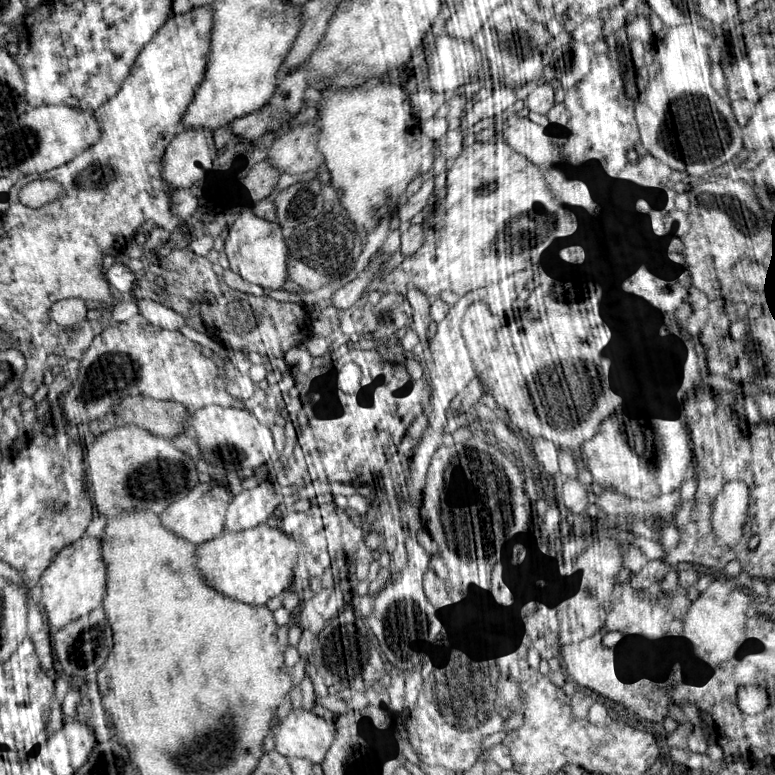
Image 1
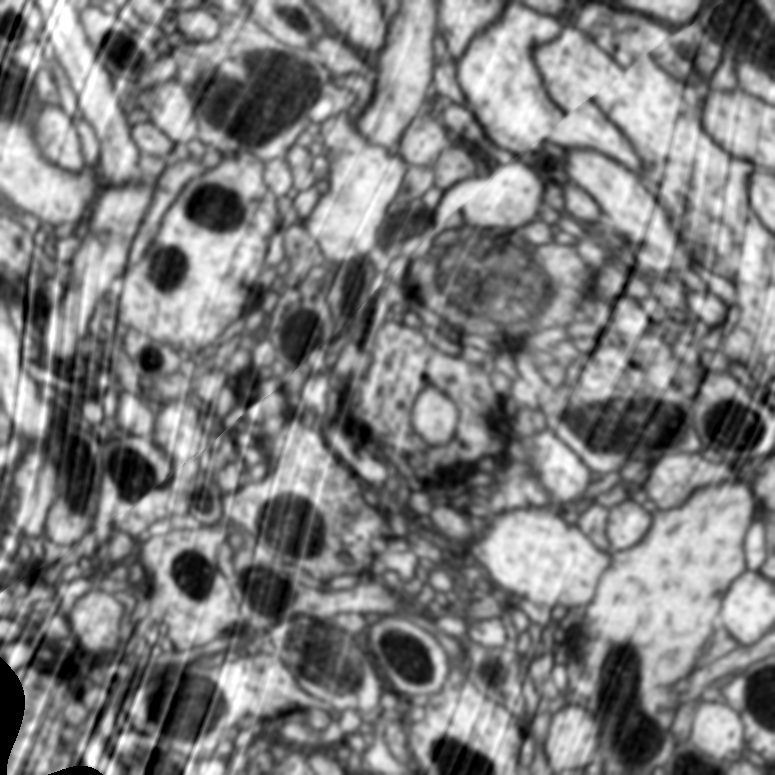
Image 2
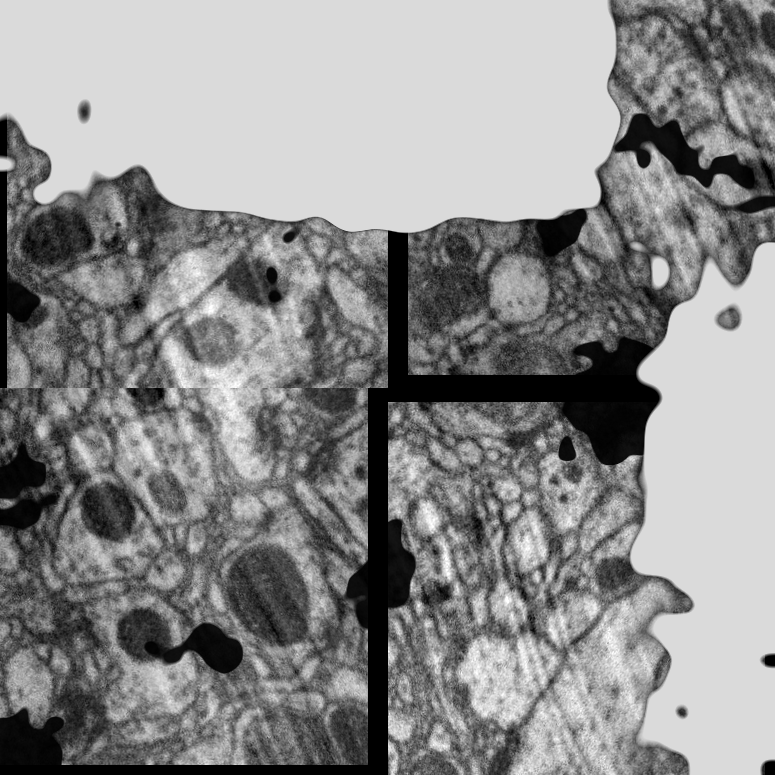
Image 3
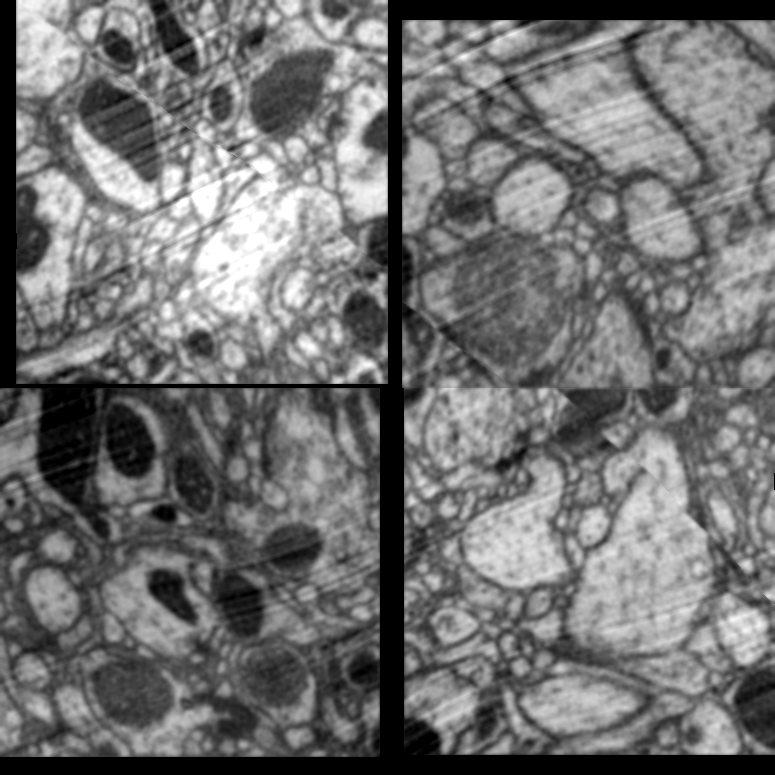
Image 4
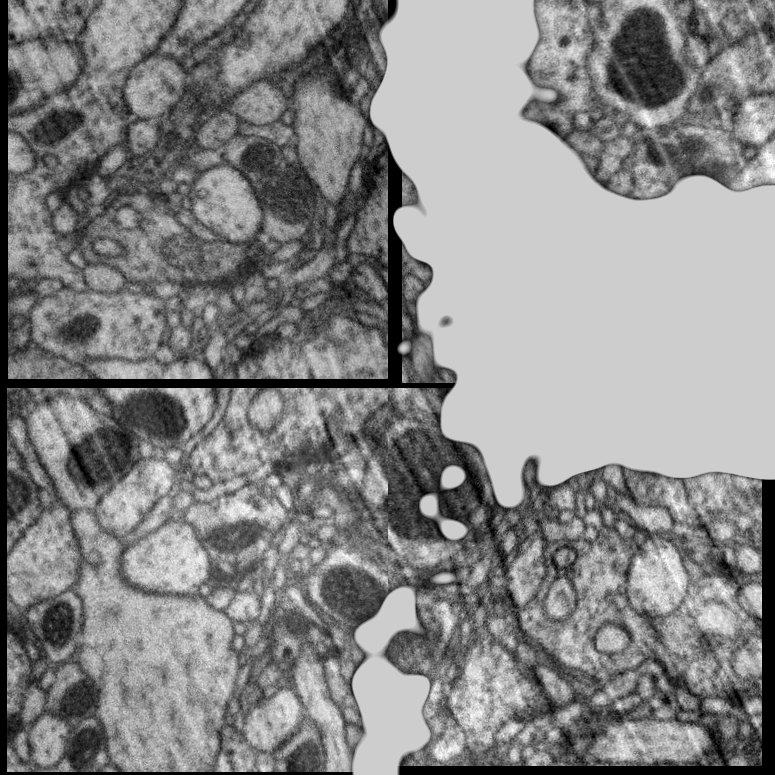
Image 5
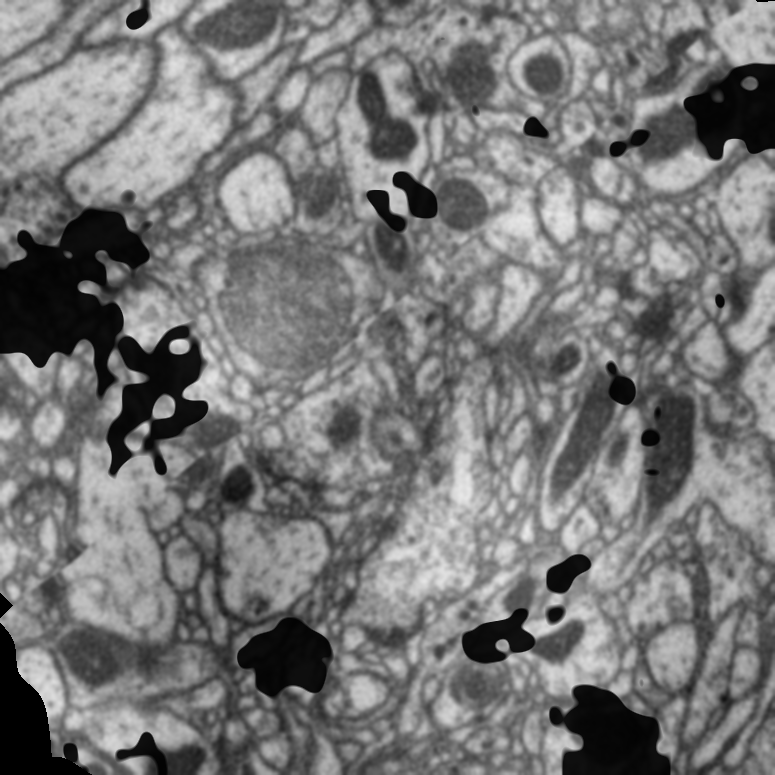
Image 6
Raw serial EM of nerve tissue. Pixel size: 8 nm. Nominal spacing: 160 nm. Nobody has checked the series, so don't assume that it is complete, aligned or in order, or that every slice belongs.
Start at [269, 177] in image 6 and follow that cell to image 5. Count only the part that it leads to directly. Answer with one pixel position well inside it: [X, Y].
[224, 204]

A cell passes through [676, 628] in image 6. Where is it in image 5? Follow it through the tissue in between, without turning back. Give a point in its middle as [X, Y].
[656, 581]

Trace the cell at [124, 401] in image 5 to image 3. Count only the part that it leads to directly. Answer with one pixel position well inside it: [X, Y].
[529, 544]

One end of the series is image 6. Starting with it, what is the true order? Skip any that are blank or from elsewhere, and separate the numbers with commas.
6, 4, 2, 3, 1, 5

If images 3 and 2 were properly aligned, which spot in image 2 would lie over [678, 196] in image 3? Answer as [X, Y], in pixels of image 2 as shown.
[679, 144]

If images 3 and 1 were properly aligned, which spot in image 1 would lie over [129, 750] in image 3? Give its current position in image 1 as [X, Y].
[611, 680]

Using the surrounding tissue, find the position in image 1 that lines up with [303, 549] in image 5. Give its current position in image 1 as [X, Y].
[365, 567]

